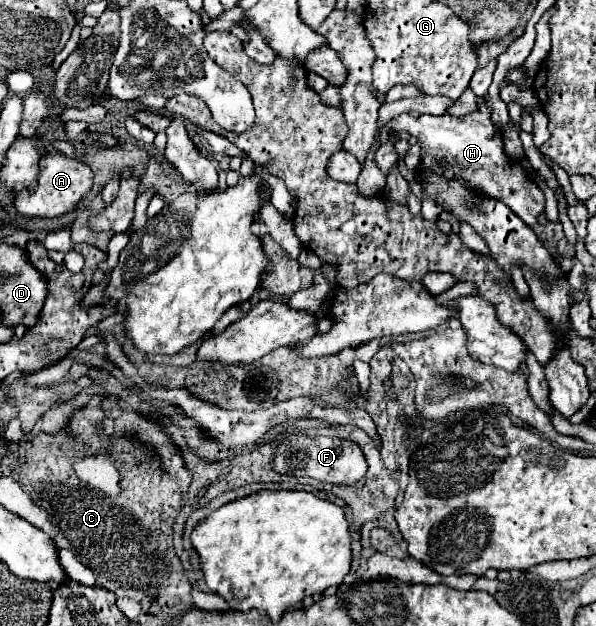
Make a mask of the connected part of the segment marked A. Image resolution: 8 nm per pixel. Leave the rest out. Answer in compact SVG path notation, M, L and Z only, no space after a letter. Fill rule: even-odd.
M50 150L48 154L42 156L38 186L34 190L24 190L22 194L16 194L18 214L26 218L56 218L70 212L78 204L78 200L84 198L92 188L92 176L94 174L86 164L78 160L68 160L60 152Z

